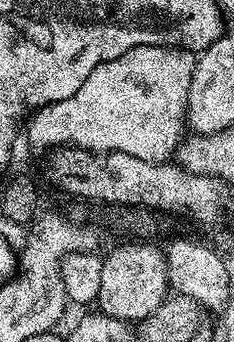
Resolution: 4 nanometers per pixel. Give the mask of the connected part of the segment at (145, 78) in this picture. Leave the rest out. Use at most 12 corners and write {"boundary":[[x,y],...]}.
{"boundary":[[133,47],[41,107],[24,135],[166,161],[195,56]]}

